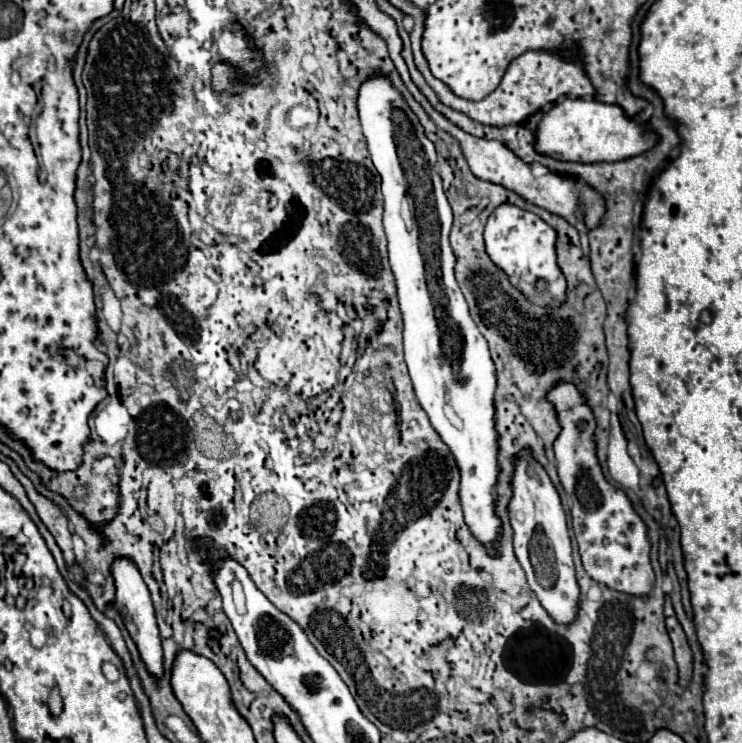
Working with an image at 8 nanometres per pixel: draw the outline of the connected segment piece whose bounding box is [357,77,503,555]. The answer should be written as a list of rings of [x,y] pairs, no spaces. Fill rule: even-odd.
[[[373,77],[365,81],[359,89],[359,119],[363,133],[369,143],[371,159],[381,175],[381,191],[385,197],[383,225],[387,233],[389,265],[395,275],[399,307],[403,313],[403,345],[405,345],[405,363],[413,383],[415,397],[423,411],[427,413],[433,429],[451,449],[455,463],[459,467],[459,501],[469,533],[487,549],[489,555],[495,555],[493,545],[501,541],[503,523],[495,511],[497,505],[497,453],[499,453],[499,435],[495,429],[495,387],[497,375],[495,365],[485,343],[485,337],[479,333],[477,325],[469,315],[469,307],[461,289],[457,287],[453,265],[455,255],[449,247],[449,231],[453,225],[453,211],[447,203],[447,197],[441,187],[441,177],[437,173],[437,151],[435,145],[425,137],[421,123],[415,113],[409,109],[399,91],[385,77]]]

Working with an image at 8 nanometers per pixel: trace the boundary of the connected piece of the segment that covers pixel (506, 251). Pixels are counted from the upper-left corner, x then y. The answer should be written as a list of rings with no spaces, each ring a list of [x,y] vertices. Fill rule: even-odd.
[[[513,205],[497,207],[485,225],[485,245],[493,263],[497,263],[497,267],[501,267],[509,275],[511,283],[529,301],[543,307],[559,307],[565,301],[567,283],[565,277],[561,275],[561,269],[557,267],[555,241],[557,241],[557,233],[541,217]],[[537,281],[547,283],[545,291],[541,293],[537,291],[535,287]]]

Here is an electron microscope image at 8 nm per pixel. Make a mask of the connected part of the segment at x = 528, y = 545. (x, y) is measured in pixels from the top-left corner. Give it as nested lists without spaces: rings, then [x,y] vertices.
[[[523,451],[515,463],[509,519],[515,531],[513,537],[515,555],[527,575],[527,583],[533,595],[539,599],[541,607],[549,613],[549,617],[555,623],[559,625],[575,623],[581,597],[579,597],[579,583],[575,577],[575,565],[571,557],[571,539],[569,539],[565,511],[549,475],[531,457],[529,451]]]

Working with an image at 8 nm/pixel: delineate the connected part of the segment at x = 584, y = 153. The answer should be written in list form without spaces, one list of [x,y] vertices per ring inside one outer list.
[[[561,99],[537,123],[535,151],[559,161],[621,161],[641,155],[645,147],[653,147],[653,135],[641,135],[641,131],[645,131],[645,125],[637,125],[621,111],[621,107],[613,107],[595,99]]]

